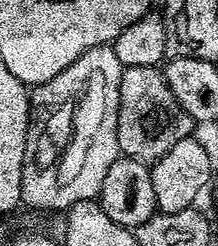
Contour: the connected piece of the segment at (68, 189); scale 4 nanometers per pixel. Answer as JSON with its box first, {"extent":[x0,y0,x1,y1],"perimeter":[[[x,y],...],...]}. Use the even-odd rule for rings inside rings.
{"extent":[21,44,125,213],"perimeter":[[[111,44],[94,46],[86,50],[66,71],[76,78],[70,82],[86,82],[90,84],[86,90],[86,106],[84,106],[84,158],[78,160],[78,170],[46,170],[40,174],[36,168],[22,168],[21,201],[32,208],[45,208],[48,212],[63,213],[74,202],[96,200],[100,194],[102,178],[106,178],[106,170],[121,155],[118,146],[118,102],[120,101],[120,83],[125,67],[118,62],[118,54],[114,54]],[[38,174],[38,176],[36,176]]]}

